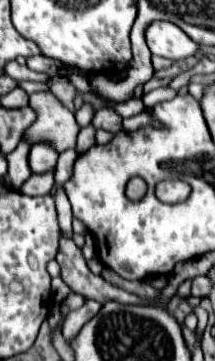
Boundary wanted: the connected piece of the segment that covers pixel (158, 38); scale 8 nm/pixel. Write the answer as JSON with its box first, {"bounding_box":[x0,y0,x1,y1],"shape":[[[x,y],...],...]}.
{"bounding_box":[145,21,199,61],"shape":[[[153,21],[145,29],[145,39],[151,53],[179,61],[197,53],[199,45],[175,23]]]}

